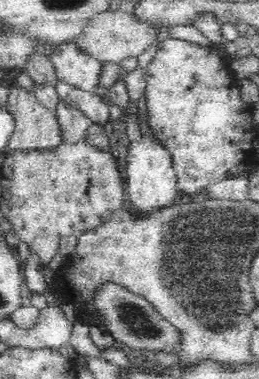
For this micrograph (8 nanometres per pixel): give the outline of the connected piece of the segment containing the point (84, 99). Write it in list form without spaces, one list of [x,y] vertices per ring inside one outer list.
[[[61,80],[56,81],[55,88],[58,98],[72,103],[78,109],[82,109],[92,119],[93,123],[100,123],[102,126],[110,123],[111,105],[105,95],[96,95],[96,93],[82,90]]]

